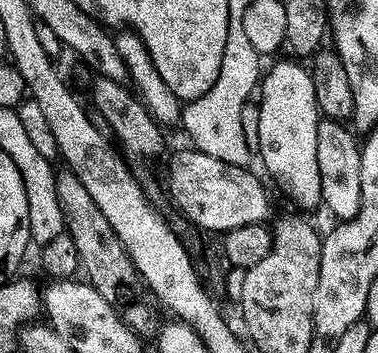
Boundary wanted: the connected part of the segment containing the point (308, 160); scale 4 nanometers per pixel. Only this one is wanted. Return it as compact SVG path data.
M283 60L262 75L257 87L260 124L257 158L280 184L288 198L305 210L322 205L320 169L317 168L317 132L321 121L314 94L312 71L295 60Z

